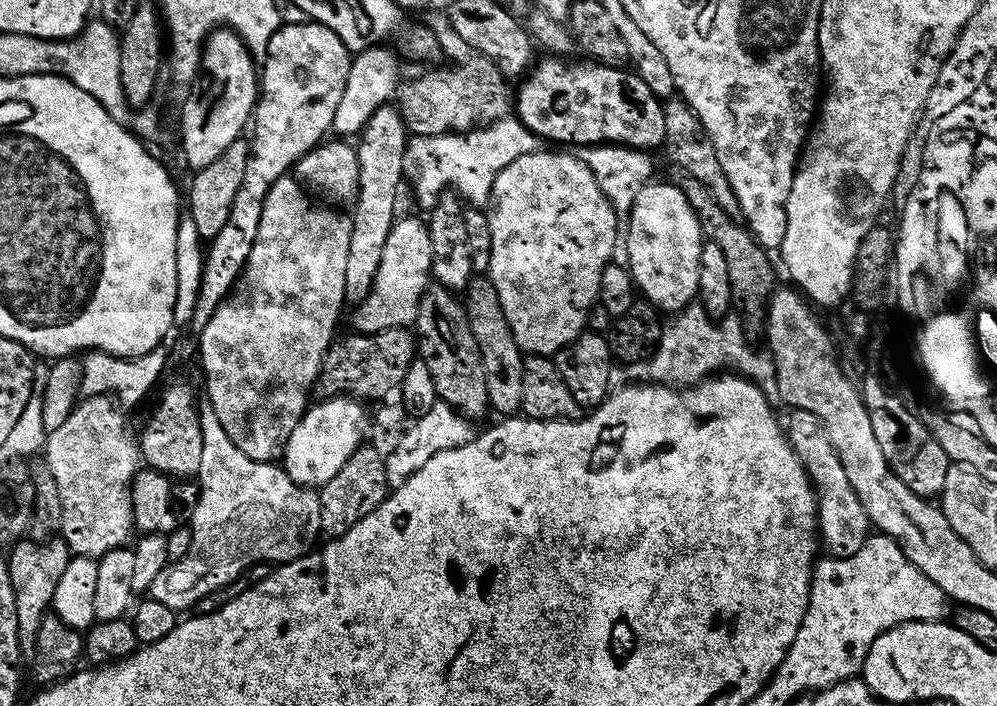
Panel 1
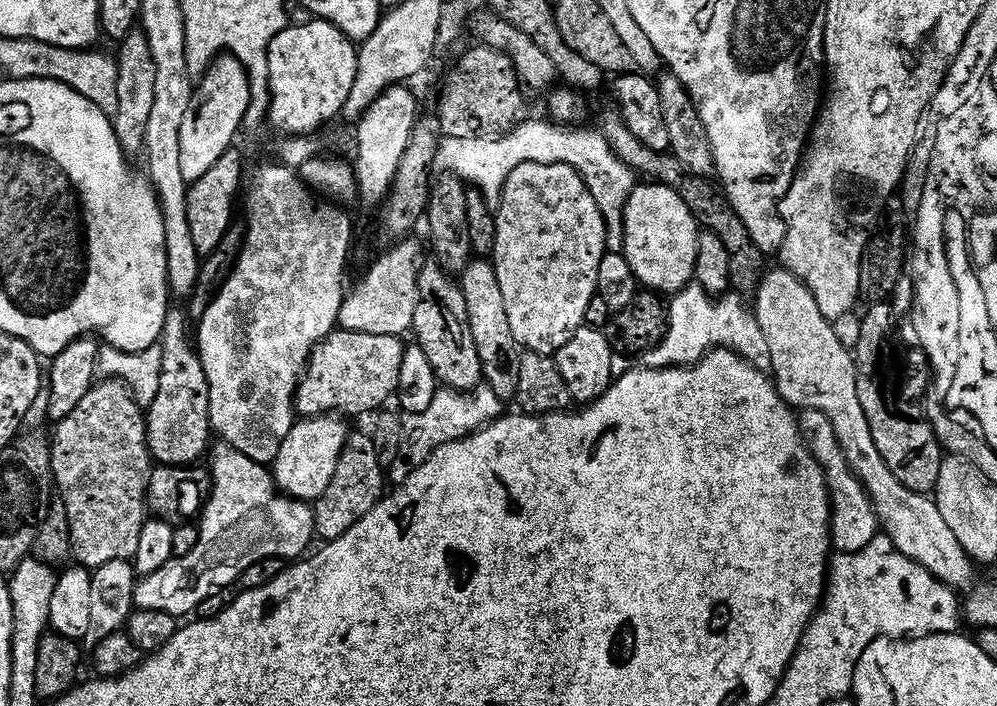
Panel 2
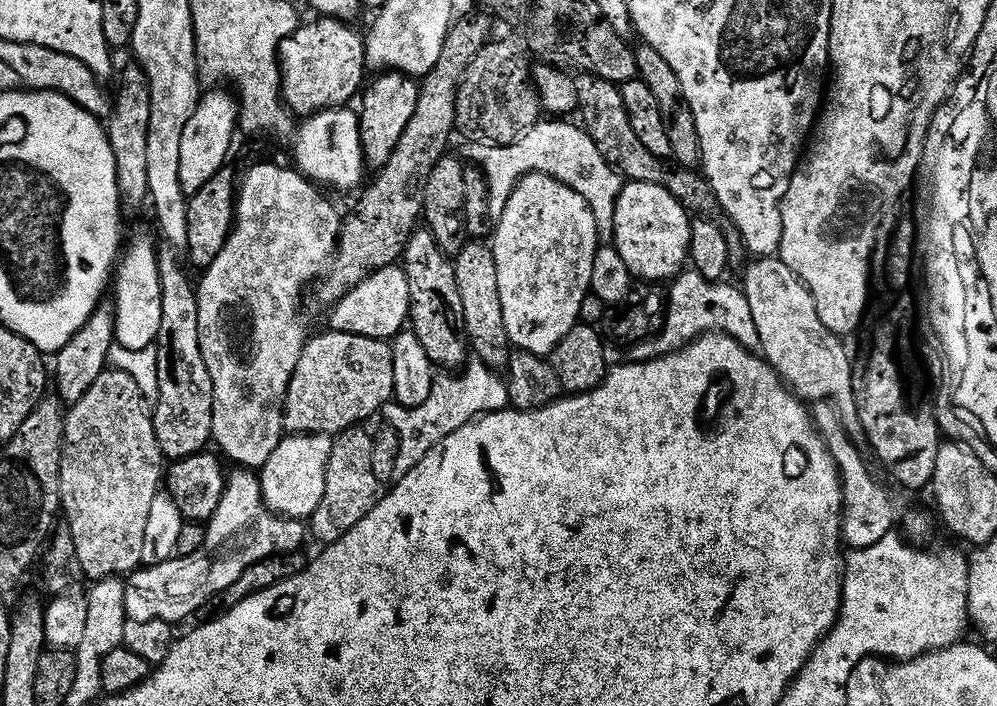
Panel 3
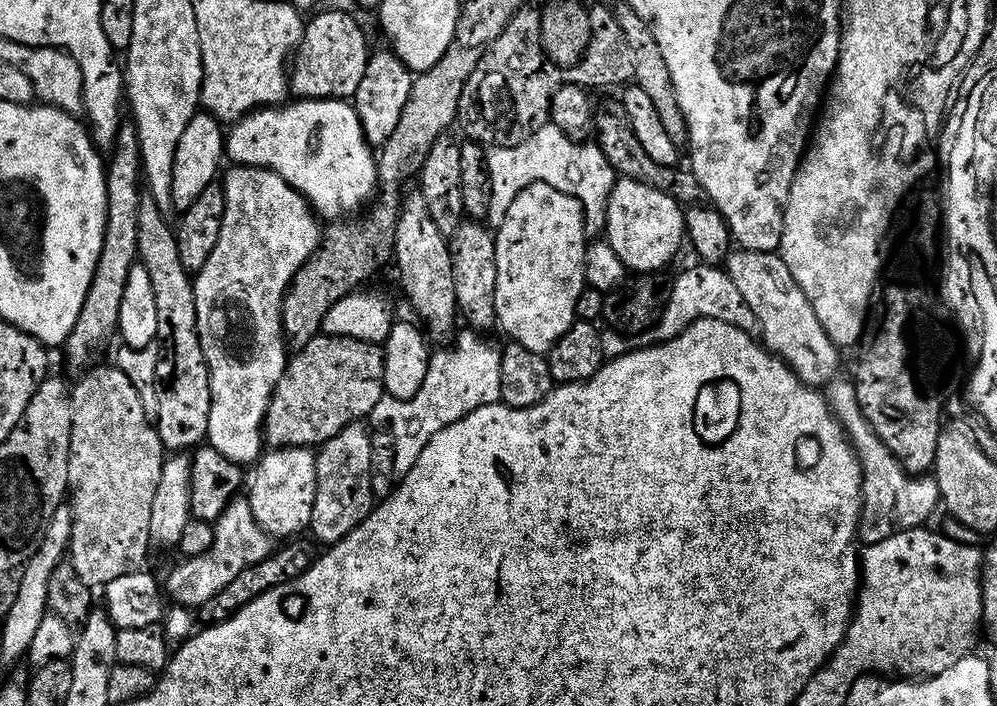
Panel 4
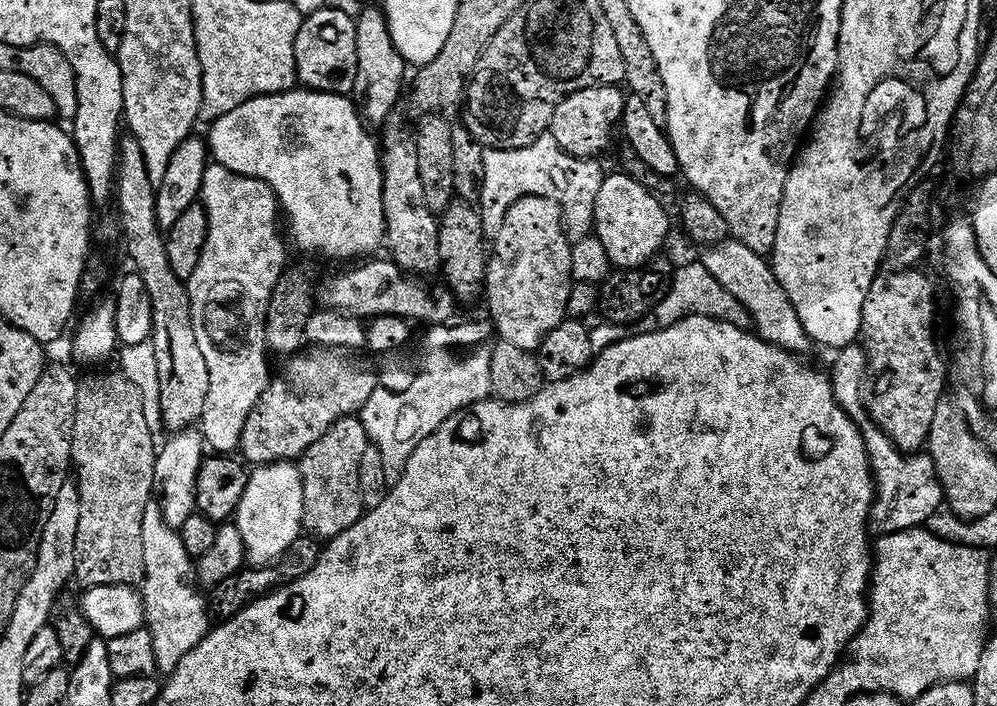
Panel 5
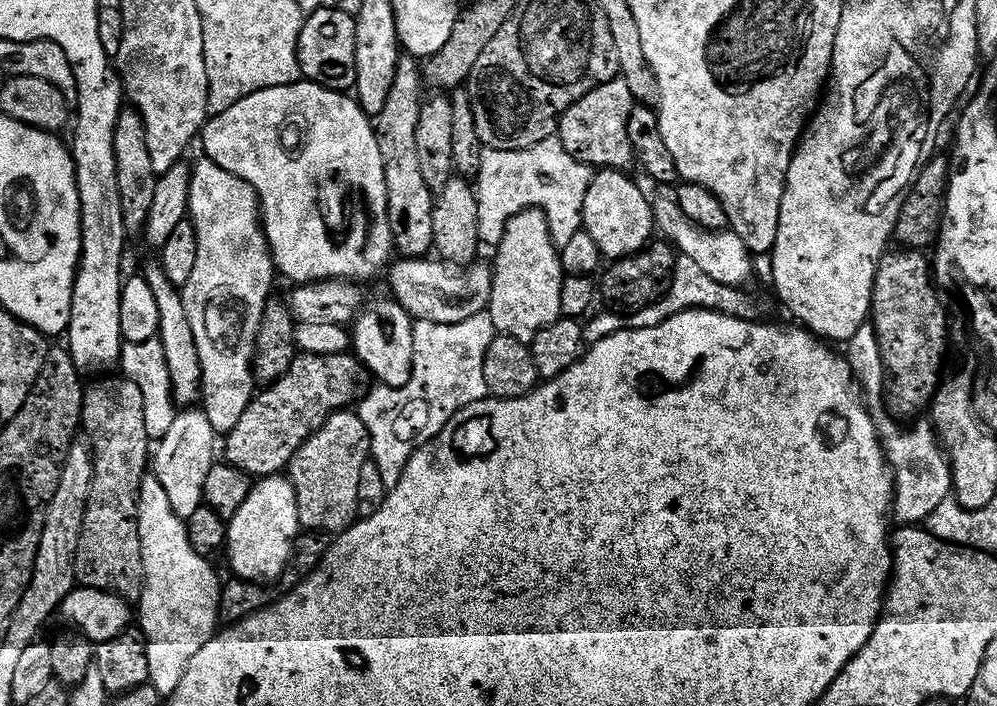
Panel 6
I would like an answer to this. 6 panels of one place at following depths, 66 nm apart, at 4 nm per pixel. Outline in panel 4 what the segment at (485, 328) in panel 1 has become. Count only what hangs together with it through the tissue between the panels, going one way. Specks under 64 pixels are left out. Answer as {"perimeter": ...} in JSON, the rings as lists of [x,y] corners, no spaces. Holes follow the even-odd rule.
{"perimeter":[[[464,222],[455,234],[450,237],[452,250],[452,265],[454,266],[454,290],[456,291],[456,306],[469,329],[484,330],[480,328],[497,327],[496,323],[496,283],[498,282],[498,270],[496,269],[496,238],[495,235],[480,222]]]}

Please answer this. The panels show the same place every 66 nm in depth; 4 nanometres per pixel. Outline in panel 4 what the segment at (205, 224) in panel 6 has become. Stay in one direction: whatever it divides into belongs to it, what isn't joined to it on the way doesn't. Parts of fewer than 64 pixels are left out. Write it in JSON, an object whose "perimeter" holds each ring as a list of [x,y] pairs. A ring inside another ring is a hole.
{"perimeter":[[[243,166],[231,170],[233,172],[222,183],[224,217],[218,246],[214,246],[210,262],[206,262],[206,266],[202,266],[202,270],[194,276],[196,329],[202,354],[208,363],[212,391],[207,443],[218,450],[218,454],[226,454],[230,462],[252,466],[265,451],[264,419],[290,359],[290,352],[284,349],[286,337],[282,331],[284,296],[298,270],[302,270],[305,262],[321,247],[322,224],[320,228],[321,221],[314,215],[308,201],[277,172]]]}

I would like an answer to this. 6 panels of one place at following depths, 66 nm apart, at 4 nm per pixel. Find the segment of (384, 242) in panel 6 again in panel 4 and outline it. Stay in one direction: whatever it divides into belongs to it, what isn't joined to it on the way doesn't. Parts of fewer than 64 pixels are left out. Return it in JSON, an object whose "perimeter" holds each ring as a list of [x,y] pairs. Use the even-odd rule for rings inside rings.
{"perimeter":[[[300,98],[295,102],[297,104],[249,112],[244,119],[235,121],[231,125],[232,132],[230,128],[226,136],[227,159],[229,156],[233,160],[231,163],[236,166],[266,168],[269,172],[277,172],[291,188],[300,192],[321,217],[343,217],[340,215],[344,212],[344,200],[364,200],[372,191],[377,191],[377,157],[369,147],[356,109],[349,101]]]}

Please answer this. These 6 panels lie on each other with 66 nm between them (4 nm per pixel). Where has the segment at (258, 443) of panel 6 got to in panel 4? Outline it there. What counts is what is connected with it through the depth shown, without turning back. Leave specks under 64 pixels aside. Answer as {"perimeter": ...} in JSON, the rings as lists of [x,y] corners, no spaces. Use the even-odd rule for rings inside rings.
{"perimeter":[[[313,336],[311,342],[299,349],[289,359],[288,368],[282,374],[282,382],[272,395],[268,413],[264,419],[264,439],[269,449],[310,448],[323,446],[327,440],[342,434],[346,426],[367,421],[374,406],[385,399],[384,350],[379,344],[362,342],[341,336]]]}

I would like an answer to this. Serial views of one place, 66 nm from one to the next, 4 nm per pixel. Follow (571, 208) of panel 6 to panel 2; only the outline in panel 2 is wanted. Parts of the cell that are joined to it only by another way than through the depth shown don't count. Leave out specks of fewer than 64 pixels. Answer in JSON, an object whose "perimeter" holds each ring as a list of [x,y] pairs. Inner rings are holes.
{"perimeter":[[[525,119],[504,136],[489,138],[450,138],[443,137],[436,154],[435,171],[440,174],[456,176],[465,184],[476,188],[490,205],[499,205],[500,195],[504,192],[506,178],[526,162],[539,164],[564,164],[573,168],[584,179],[598,210],[602,210],[608,231],[608,251],[623,252],[626,238],[626,202],[638,187],[637,173],[626,162],[614,154],[604,136],[599,132],[587,132],[577,126],[565,126],[544,120]]]}

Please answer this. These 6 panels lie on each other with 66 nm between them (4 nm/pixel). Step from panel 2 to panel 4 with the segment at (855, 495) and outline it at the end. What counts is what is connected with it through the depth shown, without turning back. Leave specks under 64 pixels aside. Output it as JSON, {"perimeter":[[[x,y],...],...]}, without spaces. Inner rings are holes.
{"perimeter":[[[836,396],[830,400],[830,412],[835,422],[843,429],[848,438],[856,460],[860,463],[860,531],[858,540],[861,545],[886,542],[899,532],[909,532],[911,528],[923,528],[928,519],[941,507],[940,487],[931,475],[909,476],[900,463],[886,450],[878,434],[866,422],[860,403],[854,398]]]}

